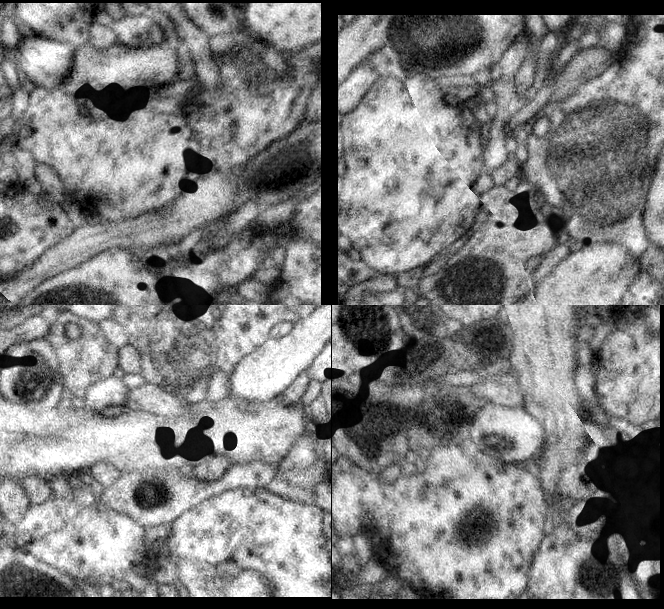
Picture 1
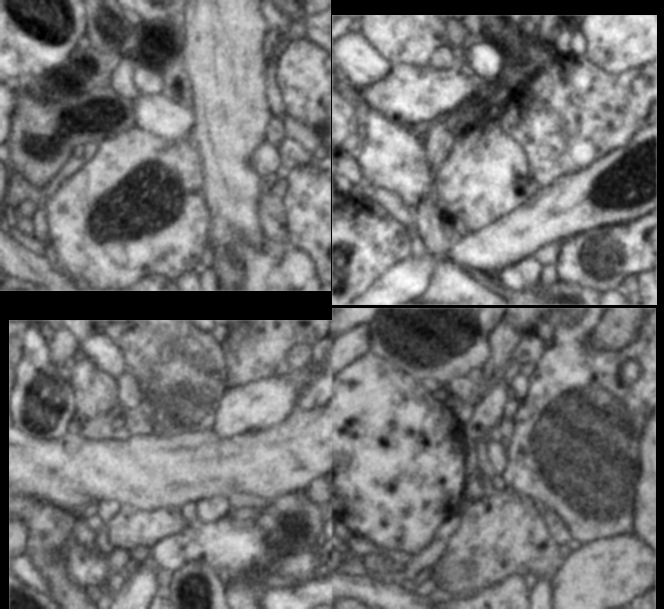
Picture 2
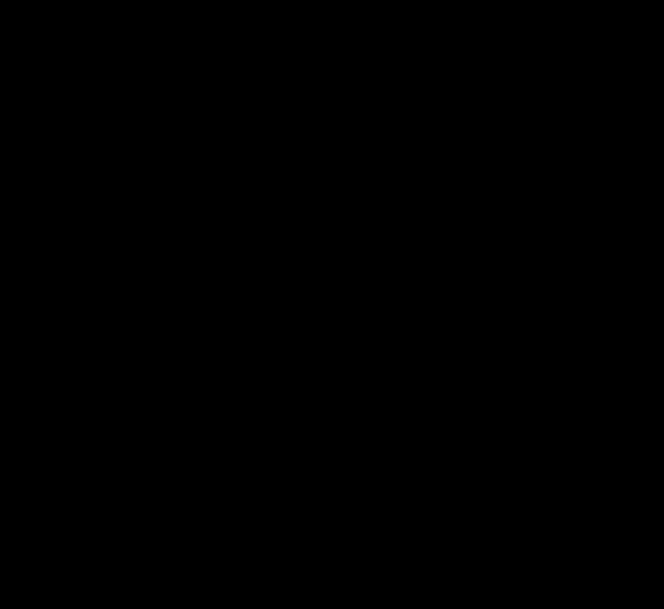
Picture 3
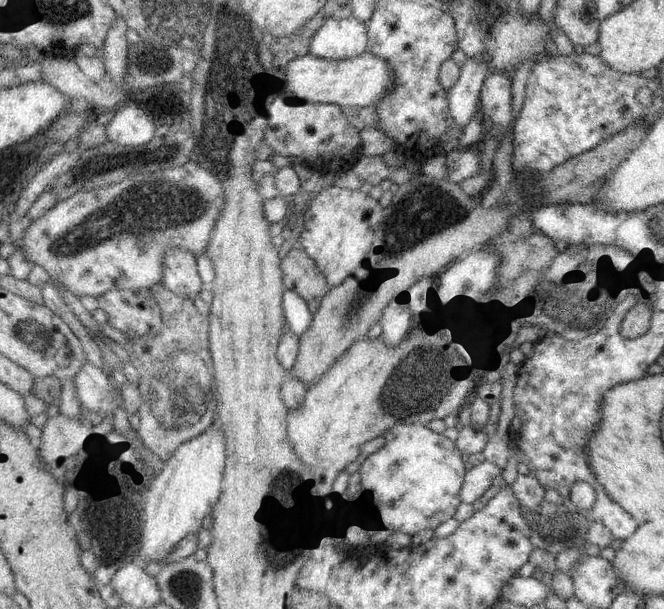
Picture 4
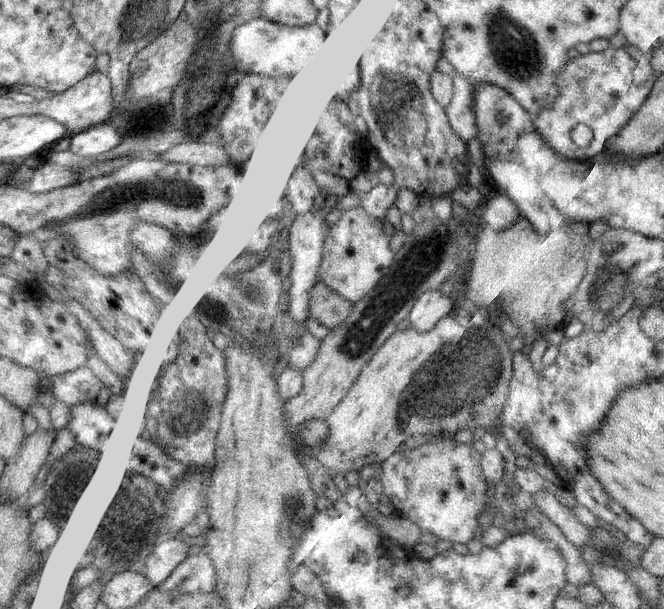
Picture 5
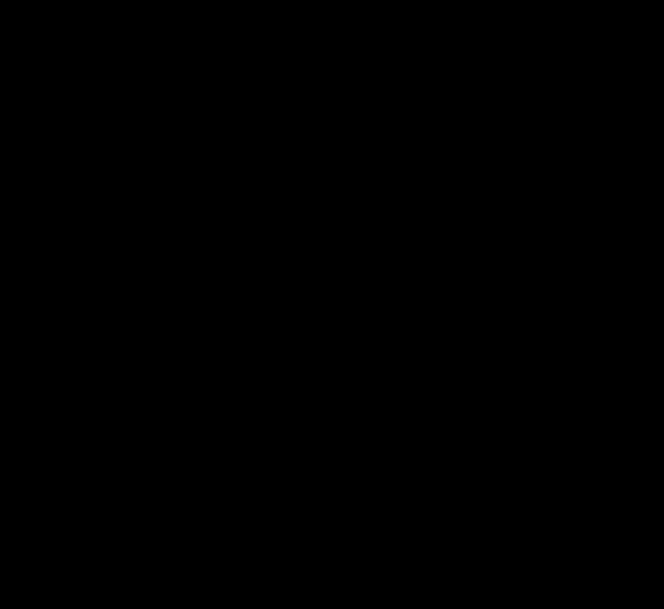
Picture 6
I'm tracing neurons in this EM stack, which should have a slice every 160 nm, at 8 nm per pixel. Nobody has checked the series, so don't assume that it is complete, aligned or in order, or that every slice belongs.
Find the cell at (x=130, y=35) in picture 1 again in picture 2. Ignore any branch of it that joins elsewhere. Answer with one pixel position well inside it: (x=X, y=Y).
(x=486, y=60)

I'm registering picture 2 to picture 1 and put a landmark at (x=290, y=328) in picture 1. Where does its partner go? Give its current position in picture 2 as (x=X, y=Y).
(x=302, y=347)

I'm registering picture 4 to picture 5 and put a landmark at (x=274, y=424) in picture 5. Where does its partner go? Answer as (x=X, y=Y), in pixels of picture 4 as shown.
(x=275, y=409)

